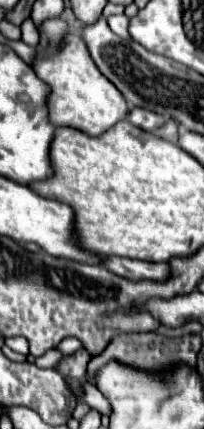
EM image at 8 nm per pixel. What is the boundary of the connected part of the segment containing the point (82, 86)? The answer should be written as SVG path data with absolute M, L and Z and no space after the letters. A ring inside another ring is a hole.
M72 32L62 40L60 50L38 50L34 58L34 72L52 88L48 108L50 120L56 126L76 128L88 136L102 136L114 124L128 118L130 108L124 96L110 82L106 82L102 74L98 74L98 68L90 62L90 54L86 54L86 46L82 46L82 38Z

